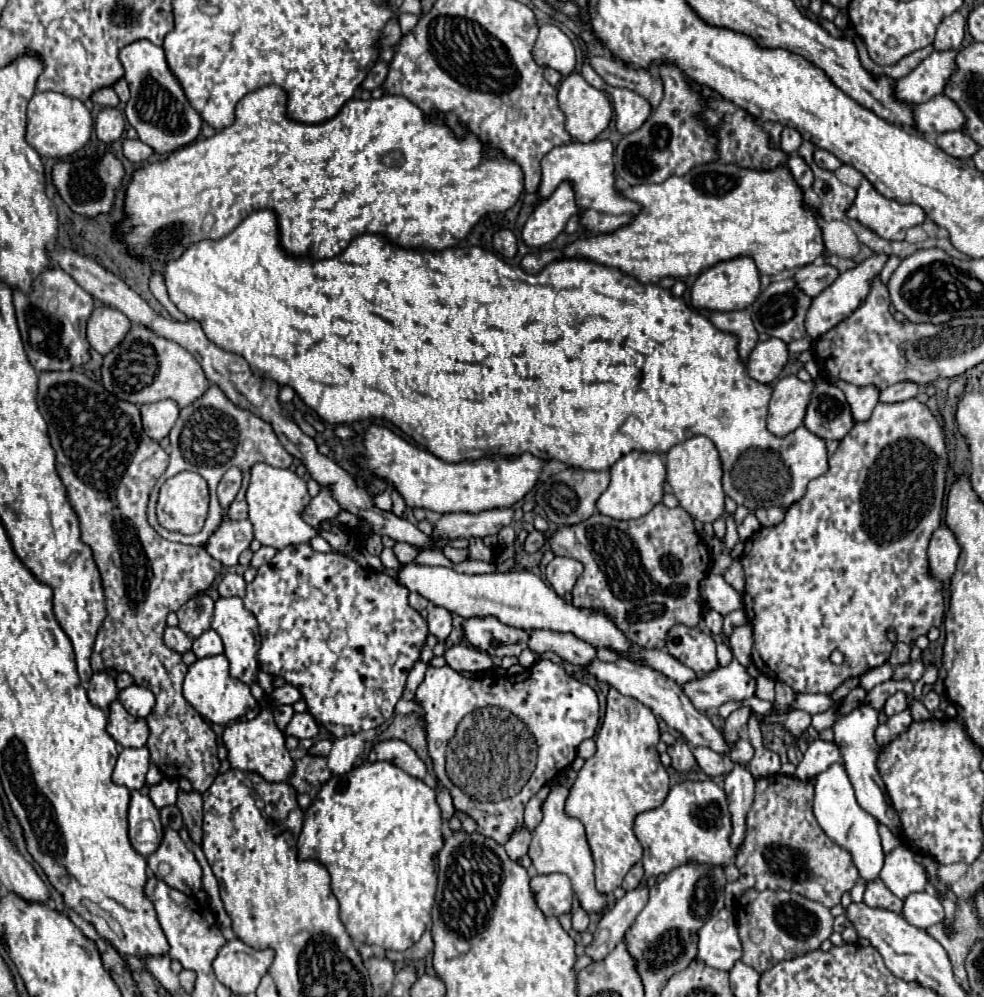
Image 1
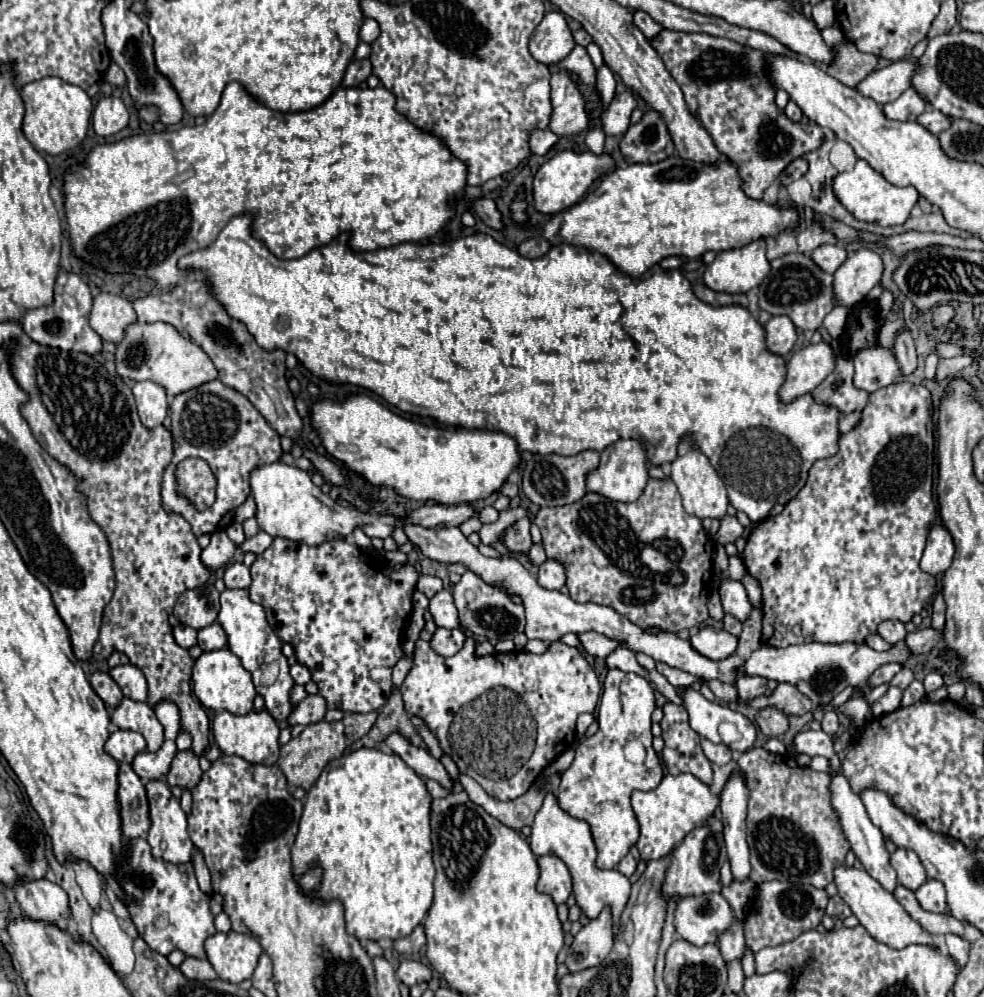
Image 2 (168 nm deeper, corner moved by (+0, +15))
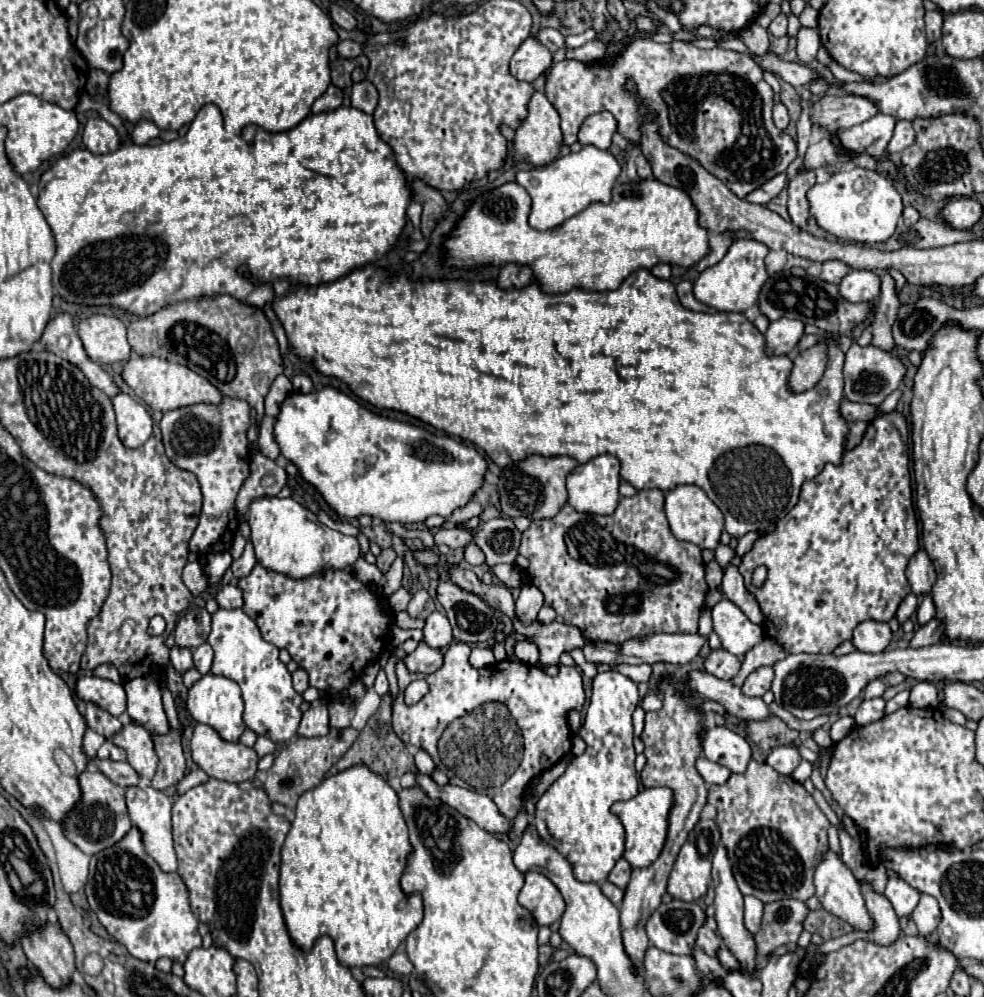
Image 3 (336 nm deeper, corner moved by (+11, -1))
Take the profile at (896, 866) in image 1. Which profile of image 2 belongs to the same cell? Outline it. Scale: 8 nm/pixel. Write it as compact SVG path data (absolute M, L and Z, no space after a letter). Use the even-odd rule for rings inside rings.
M897 848L891 854L891 866L897 872L897 880L901 886L905 888L919 888L927 876L925 876L925 868L919 860L919 856L913 850L905 850L905 848Z

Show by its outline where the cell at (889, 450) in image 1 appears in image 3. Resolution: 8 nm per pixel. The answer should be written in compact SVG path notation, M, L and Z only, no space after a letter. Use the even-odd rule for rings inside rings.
M878 416L868 424L858 448L844 454L840 466L828 464L816 478L804 482L800 502L778 522L770 536L756 540L754 548L742 558L740 572L746 588L756 596L766 614L766 636L780 642L788 652L830 654L838 644L852 638L852 628L860 620L874 618L888 622L896 614L898 604L910 592L904 570L916 550L918 524L912 506L908 450L888 416ZM756 566L768 568L768 576L760 588L752 586ZM820 600L824 606L818 606Z

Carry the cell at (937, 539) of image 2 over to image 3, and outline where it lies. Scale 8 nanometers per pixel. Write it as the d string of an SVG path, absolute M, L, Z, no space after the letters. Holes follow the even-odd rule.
M918 550L906 568L906 578L914 594L928 594L936 582L936 570L924 550Z

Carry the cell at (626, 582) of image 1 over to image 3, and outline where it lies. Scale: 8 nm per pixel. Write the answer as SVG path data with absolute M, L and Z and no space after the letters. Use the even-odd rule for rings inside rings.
M638 490L630 498L620 496L610 516L580 514L566 504L554 518L534 520L530 528L522 532L518 554L530 560L528 578L544 594L544 604L556 610L556 622L576 626L590 642L622 644L658 632L698 632L700 610L708 592L702 550L696 544L674 538L664 514L662 490Z

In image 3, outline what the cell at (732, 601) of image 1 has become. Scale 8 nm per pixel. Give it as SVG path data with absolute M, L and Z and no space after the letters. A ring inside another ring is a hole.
M730 600L718 602L712 608L712 618L714 618L714 632L720 636L722 648L740 658L764 638L762 626L752 624L744 616L744 612Z

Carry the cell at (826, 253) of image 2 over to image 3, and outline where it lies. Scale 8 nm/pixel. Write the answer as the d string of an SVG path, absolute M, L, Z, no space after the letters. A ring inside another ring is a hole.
M826 260L822 264L822 274L820 278L830 282L830 284L840 284L840 280L850 272L850 266L840 262L840 260Z

